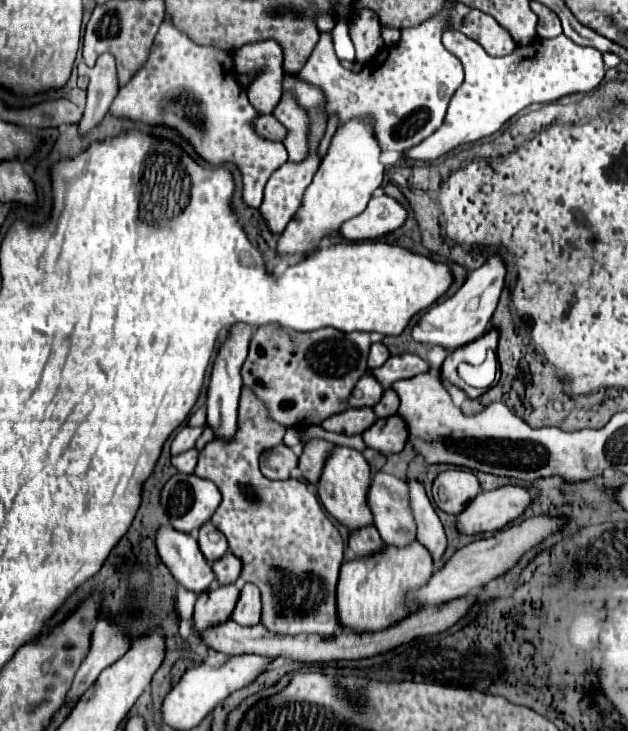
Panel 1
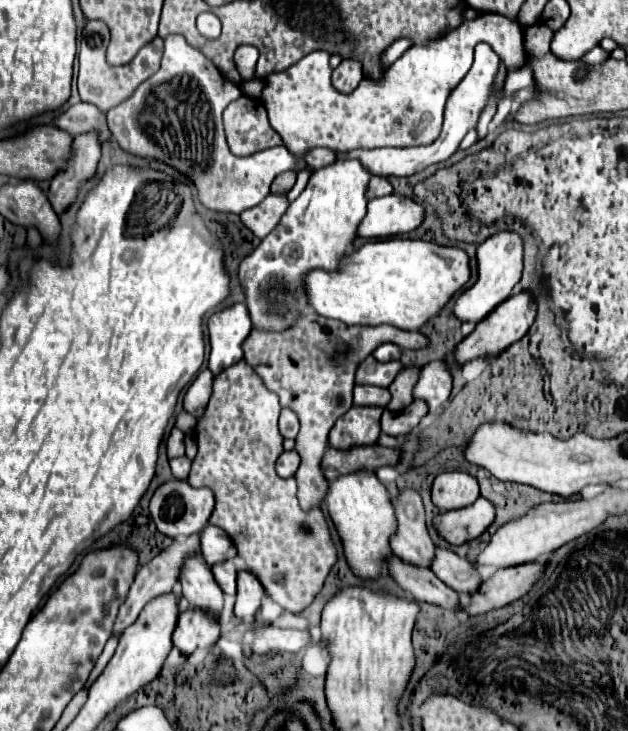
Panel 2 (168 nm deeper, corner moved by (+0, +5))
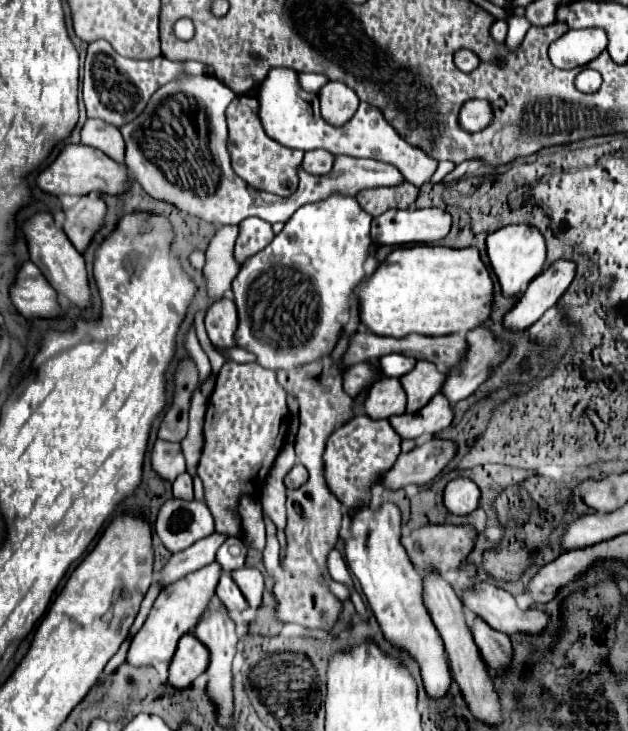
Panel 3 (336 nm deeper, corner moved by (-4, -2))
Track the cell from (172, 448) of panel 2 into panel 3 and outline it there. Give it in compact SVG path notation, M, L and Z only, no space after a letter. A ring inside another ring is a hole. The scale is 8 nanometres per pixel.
M157 439L151 449L151 467L165 481L177 479L177 475L185 473L185 457L181 445Z

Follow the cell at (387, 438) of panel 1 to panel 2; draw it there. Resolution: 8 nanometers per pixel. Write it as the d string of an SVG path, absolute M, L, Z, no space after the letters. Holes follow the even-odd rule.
M413 400L409 408L403 408L401 412L385 410L381 416L381 432L395 438L409 434L425 414L427 414L427 404L421 400Z

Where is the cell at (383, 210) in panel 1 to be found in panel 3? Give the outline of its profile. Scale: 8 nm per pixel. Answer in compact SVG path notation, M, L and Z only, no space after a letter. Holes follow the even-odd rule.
M389 209L373 219L371 239L379 245L435 243L451 231L451 215L445 209Z

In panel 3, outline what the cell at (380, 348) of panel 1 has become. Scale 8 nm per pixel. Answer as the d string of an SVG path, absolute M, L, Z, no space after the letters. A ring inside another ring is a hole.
M391 353L391 355L381 357L381 369L383 369L383 375L387 375L387 377L405 375L405 373L409 373L409 369L415 367L415 363L417 361L413 357L407 357L401 353Z

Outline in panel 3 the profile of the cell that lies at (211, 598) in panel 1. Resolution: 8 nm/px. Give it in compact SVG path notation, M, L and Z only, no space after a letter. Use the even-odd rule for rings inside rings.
M187 633L181 637L179 647L173 655L167 683L175 689L187 689L207 669L207 663L209 651L195 635Z

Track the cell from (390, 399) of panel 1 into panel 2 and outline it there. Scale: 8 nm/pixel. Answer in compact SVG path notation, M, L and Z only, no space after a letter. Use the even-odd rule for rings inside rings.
M407 366L401 370L401 376L397 376L393 380L393 384L389 386L389 392L391 392L391 402L387 404L389 410L397 412L397 410L401 410L413 402L411 390L413 390L413 384L417 382L417 372L419 372L419 368Z

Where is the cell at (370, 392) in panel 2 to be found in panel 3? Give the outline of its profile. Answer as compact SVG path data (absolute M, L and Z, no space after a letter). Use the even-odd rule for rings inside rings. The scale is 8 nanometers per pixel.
M381 377L371 389L365 401L365 413L371 419L389 419L405 413L405 391L399 379Z

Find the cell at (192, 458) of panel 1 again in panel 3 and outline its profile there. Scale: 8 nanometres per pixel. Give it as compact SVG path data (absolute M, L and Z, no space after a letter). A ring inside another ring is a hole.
M183 473L173 481L173 495L177 499L193 499L193 479L189 473Z

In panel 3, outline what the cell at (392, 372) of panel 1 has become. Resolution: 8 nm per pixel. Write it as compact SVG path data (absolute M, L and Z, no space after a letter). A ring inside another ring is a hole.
M357 363L345 371L345 393L349 397L357 397L371 381L373 381L373 369L369 363Z

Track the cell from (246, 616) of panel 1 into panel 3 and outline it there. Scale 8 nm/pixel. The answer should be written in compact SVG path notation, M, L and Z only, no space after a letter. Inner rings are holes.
M243 567L231 573L233 581L249 601L251 609L259 609L261 605L261 595L263 595L263 575L255 567Z

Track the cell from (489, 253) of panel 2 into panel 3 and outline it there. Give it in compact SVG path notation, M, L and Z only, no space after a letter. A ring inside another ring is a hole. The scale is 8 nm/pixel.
M517 223L517 225L505 225L493 233L489 233L487 237L487 253L491 259L491 267L495 271L495 275L499 277L503 295L513 295L517 293L517 297L527 289L527 285L545 269L545 259L547 259L547 245L545 245L545 237L541 235L541 231L533 225L525 225L525 223Z

